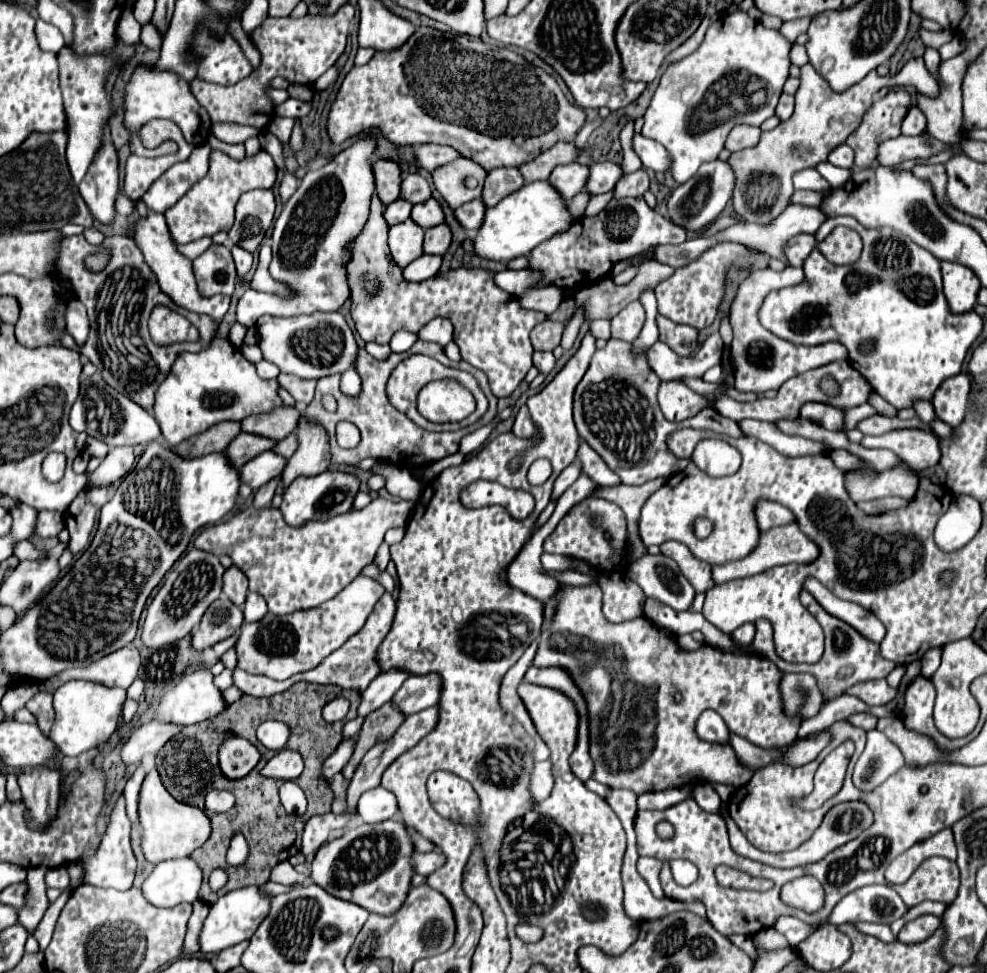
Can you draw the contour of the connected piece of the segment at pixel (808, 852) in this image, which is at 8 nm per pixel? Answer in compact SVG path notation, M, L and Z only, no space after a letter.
M845 801L845 803L839 803L839 805L835 805L835 807L831 807L827 811L827 815L823 817L819 829L815 829L815 833L805 843L801 843L797 849L785 851L785 853L765 853L765 851L759 851L759 849L751 847L749 841L747 841L747 838L743 835L739 827L737 827L736 823L730 817L725 819L725 821L731 847L737 855L743 855L743 857L753 859L753 861L759 861L759 863L767 863L771 867L799 867L799 865L815 863L819 859L823 859L827 853L831 853L833 849L841 847L843 843L851 841L851 839L855 839L863 829L867 829L871 825L873 813L871 813L871 809L863 801Z

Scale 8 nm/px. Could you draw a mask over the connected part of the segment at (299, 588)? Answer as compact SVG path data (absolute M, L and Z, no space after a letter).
M373 499L359 511L347 511L331 521L287 529L279 509L247 509L231 519L203 529L193 545L211 551L215 557L229 555L249 579L249 591L259 593L273 615L287 615L301 609L317 607L333 599L359 571L369 565L391 527L405 527L413 517L413 503Z

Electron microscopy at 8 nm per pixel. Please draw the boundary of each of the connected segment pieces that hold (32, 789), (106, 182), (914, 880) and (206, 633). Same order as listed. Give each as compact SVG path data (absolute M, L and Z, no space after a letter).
M33 769L19 775L23 803L27 807L25 819L33 831L43 831L57 817L61 775L49 769Z
M109 131L105 133L105 147L99 151L99 157L95 157L87 177L79 185L79 193L95 221L101 225L113 223L117 215L115 197L119 193L119 171Z
M949 859L923 861L911 879L903 885L895 885L907 907L915 907L921 901L939 901L951 905L959 893L961 873L957 863Z
M219 597L219 601L211 603L201 623L193 629L193 649L203 651L205 647L213 647L215 643L231 637L243 623L243 611L227 601L227 597Z

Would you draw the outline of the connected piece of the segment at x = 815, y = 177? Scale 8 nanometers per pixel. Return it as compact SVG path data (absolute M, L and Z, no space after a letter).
M803 169L793 175L795 189L809 189L809 191L827 191L831 185L815 171L815 169Z

